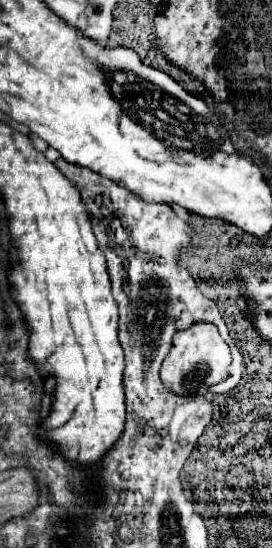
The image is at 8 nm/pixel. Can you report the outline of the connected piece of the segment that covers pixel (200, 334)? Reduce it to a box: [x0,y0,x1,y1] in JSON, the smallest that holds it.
[161,323,231,397]

